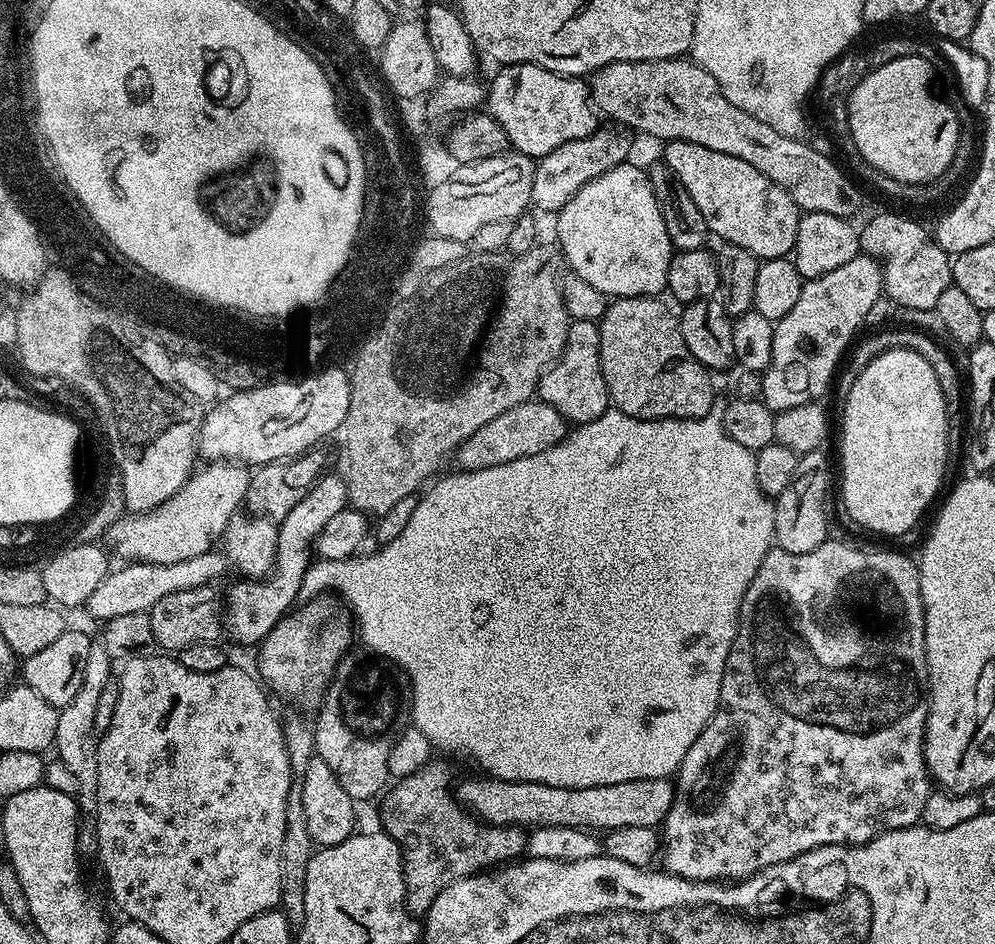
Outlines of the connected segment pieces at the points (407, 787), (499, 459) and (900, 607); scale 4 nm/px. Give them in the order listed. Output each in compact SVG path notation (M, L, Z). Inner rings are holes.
M429 762L414 774L399 777L382 796L384 805L380 808L380 820L384 824L381 825L383 831L394 838L404 857L404 905L417 918L427 916L434 898L447 884L453 884L467 876L475 876L493 866L515 861L525 855L528 847L529 837L525 829L485 824L461 808L450 787L453 783L451 780L451 774L442 765Z
M533 398L516 404L510 410L498 414L482 430L474 430L466 442L462 442L454 453L456 468L465 472L486 470L490 466L502 466L506 462L514 462L518 458L530 458L534 454L542 454L542 450L550 450L558 442L562 442L570 431L564 416L554 410L545 400Z
M829 538L822 546L814 550L806 550L806 554L790 554L790 550L782 550L773 546L762 558L762 566L758 566L758 574L754 574L754 582L746 590L740 607L740 623L736 625L736 637L730 646L730 654L726 658L726 666L722 674L722 686L720 687L720 701L716 707L716 713L710 718L710 722L698 734L694 746L686 750L686 758L680 763L679 772L674 776L676 797L666 814L662 825L662 864L663 871L671 876L686 878L687 880L704 880L707 882L735 882L745 880L753 876L755 872L766 870L775 864L781 864L801 856L803 852L809 852L822 846L834 846L835 844L865 844L884 832L898 830L899 828L911 828L921 823L920 815L922 806L926 806L926 798L934 791L933 781L928 775L928 767L924 758L924 723L928 717L928 698L926 685L928 682L928 667L926 666L926 654L924 653L924 607L922 606L922 594L920 593L920 570L915 559L903 556L900 552L871 552L868 548L851 548L840 540Z

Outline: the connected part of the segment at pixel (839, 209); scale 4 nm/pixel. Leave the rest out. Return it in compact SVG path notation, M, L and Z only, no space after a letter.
M677 58L671 60L660 61L618 61L613 64L602 66L590 76L590 91L592 94L592 102L596 105L601 113L608 115L609 121L615 122L617 125L623 126L633 133L641 132L644 136L653 136L659 142L667 142L670 140L689 140L698 146L706 146L706 150L718 150L718 154L730 154L730 158L742 158L742 162L754 166L754 170L758 170L758 174L766 174L766 178L770 178L770 182L774 182L778 186L782 186L782 190L786 190L786 194L790 194L790 198L795 202L801 213L805 212L821 212L822 214L834 214L845 218L851 217L852 211L860 204L860 192L852 185L853 177L843 172L830 157L824 152L819 152L816 148L811 148L808 144L803 144L803 139L795 136L787 136L786 134L778 134L778 130L774 130L774 126L766 126L766 122L758 122L758 118L754 118L754 114L746 114L746 110L738 110L738 106L734 106L734 102L730 102L730 98L726 98L726 94L722 94L722 90L718 86L718 82L714 78L714 74L697 64L691 58Z

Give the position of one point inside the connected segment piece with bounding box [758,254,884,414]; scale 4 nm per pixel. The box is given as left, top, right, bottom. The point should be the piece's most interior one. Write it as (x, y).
(809, 342)

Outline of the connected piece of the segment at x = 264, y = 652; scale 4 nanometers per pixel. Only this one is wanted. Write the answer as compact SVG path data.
M317 598L289 611L258 645L259 679L273 693L276 691L278 695L296 704L305 704L311 710L319 709L338 662L349 651L348 643L352 636L354 640L353 621L344 616L336 616L332 620L336 608L326 599Z

